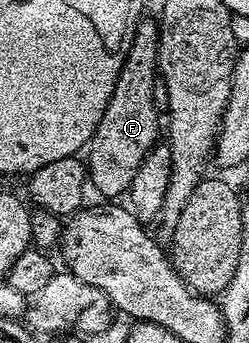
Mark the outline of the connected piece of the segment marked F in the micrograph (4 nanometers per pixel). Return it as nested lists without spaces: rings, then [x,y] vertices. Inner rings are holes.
[[[142,18],[137,21],[137,31],[117,75],[107,110],[103,110],[103,118],[99,118],[99,126],[95,126],[95,134],[87,145],[88,183],[99,195],[113,196],[109,198],[121,198],[128,193],[139,166],[143,166],[149,151],[159,143],[157,104],[153,101],[153,83],[157,84],[159,80],[158,41],[154,36],[158,31],[158,21]]]

